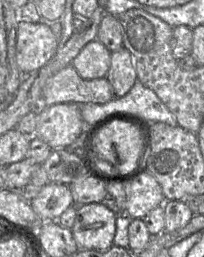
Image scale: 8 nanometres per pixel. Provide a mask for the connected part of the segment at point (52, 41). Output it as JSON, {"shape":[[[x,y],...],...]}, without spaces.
{"shape":[[[19,20],[16,63],[23,75],[38,71],[55,56],[58,48],[59,39],[47,23]]]}

